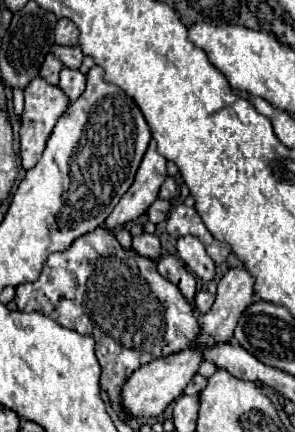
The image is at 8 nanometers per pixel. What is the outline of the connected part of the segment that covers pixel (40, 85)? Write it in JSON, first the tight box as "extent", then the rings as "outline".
{"extent":[20,78,70,170],"outline":[[[34,78],[26,90],[24,90],[24,112],[22,112],[22,128],[20,128],[20,158],[22,158],[22,166],[26,170],[30,170],[32,166],[36,166],[36,162],[40,160],[44,148],[46,148],[46,140],[50,138],[50,132],[56,124],[56,120],[64,114],[64,110],[68,108],[70,100],[68,96],[58,88],[48,84],[42,78]]]}

